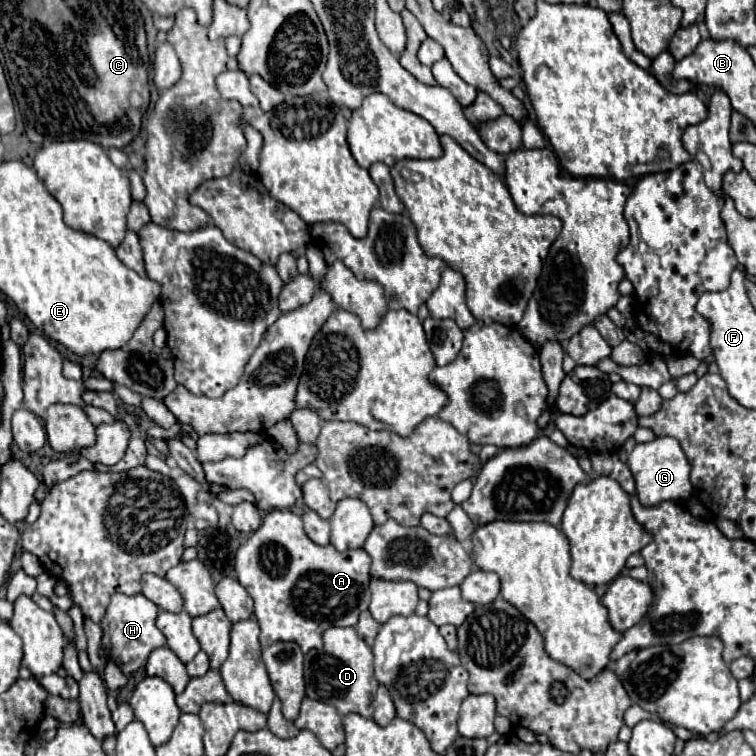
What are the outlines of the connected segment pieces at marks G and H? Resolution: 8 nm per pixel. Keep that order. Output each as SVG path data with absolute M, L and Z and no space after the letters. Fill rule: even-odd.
M657 437L649 443L635 445L635 449L631 451L631 455L627 459L627 465L635 477L637 497L645 505L657 505L659 501L687 499L693 491L691 481L689 481L691 463L685 457L685 453L675 437Z
M115 593L111 597L107 613L101 621L103 655L111 657L123 669L123 673L135 673L139 667L145 665L145 661L153 649L165 645L165 635L155 625L157 613L159 613L159 607L141 593L131 595L131 597L123 595L123 593Z

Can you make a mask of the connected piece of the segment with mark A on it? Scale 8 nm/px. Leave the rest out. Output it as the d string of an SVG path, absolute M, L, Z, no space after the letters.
M275 509L275 511L267 513L265 519L263 519L263 525L239 547L237 559L235 559L237 579L239 579L239 583L249 591L249 595L251 595L253 601L255 601L255 617L257 617L257 621L259 621L259 625L261 625L261 635L259 635L261 647L269 647L269 645L275 643L275 641L295 641L295 643L301 647L301 651L307 653L307 651L311 651L311 649L321 649L321 647L323 647L321 635L323 635L325 629L329 629L329 627L333 627L333 625L339 625L339 627L355 625L359 613L369 607L369 599L371 599L371 593L369 593L369 577L371 577L371 575L369 575L369 567L371 567L371 559L369 559L369 555L367 555L363 549L349 549L349 551L343 551L343 553L341 553L341 551L337 551L333 545L321 547L321 545L313 543L313 541L305 535L305 531L303 531L303 521L301 521L301 517L295 515L293 511L289 511L289 509Z

